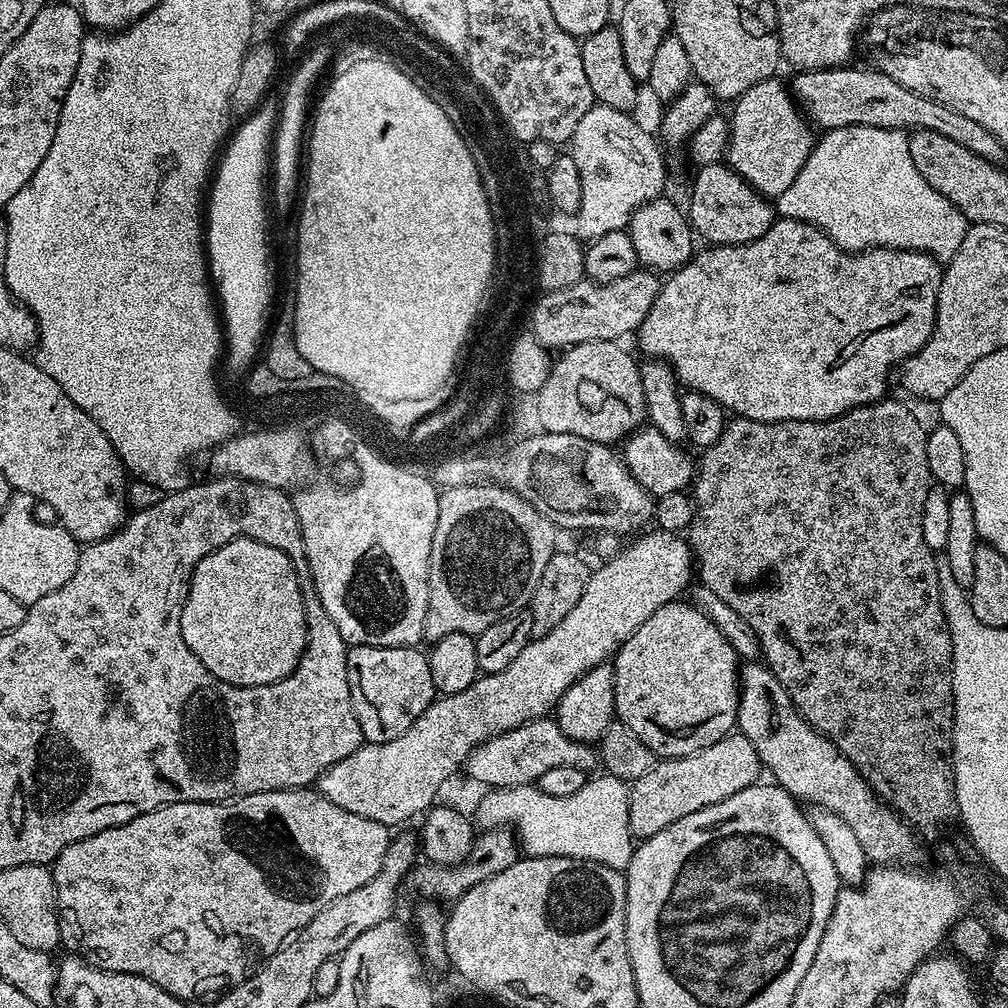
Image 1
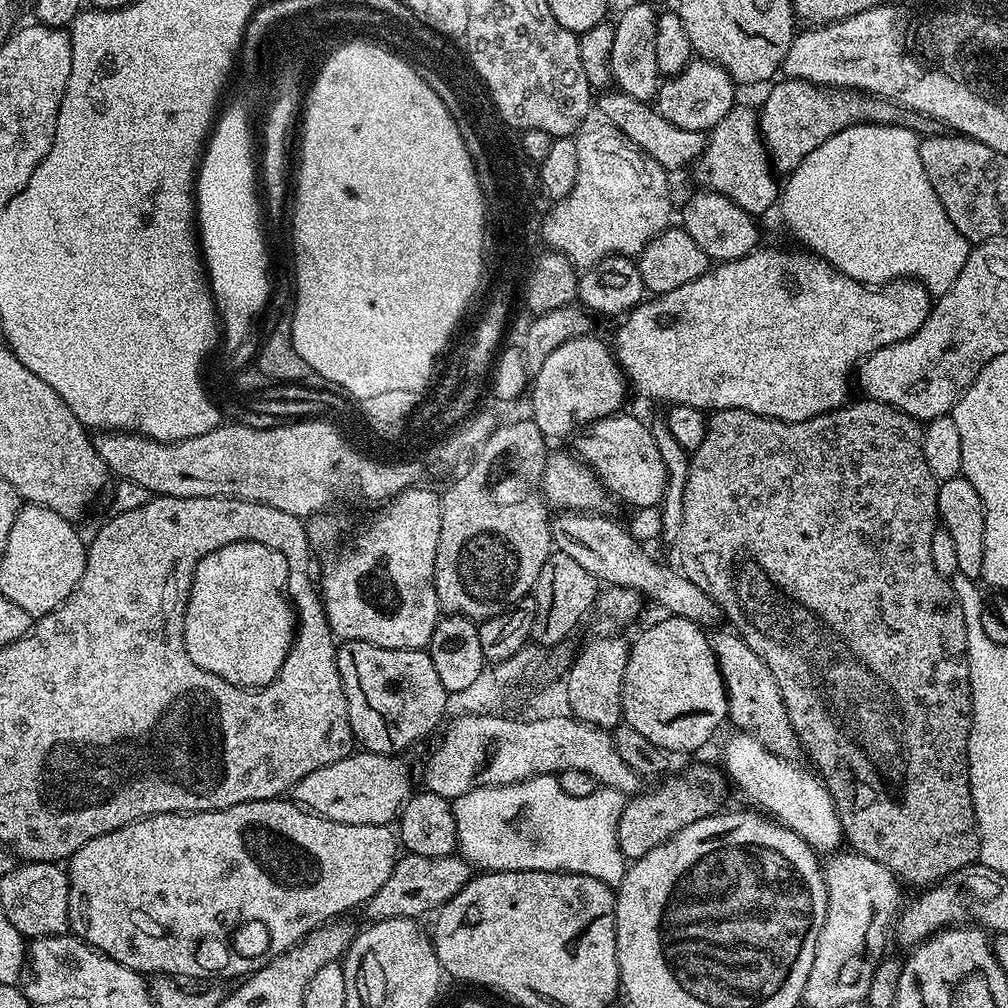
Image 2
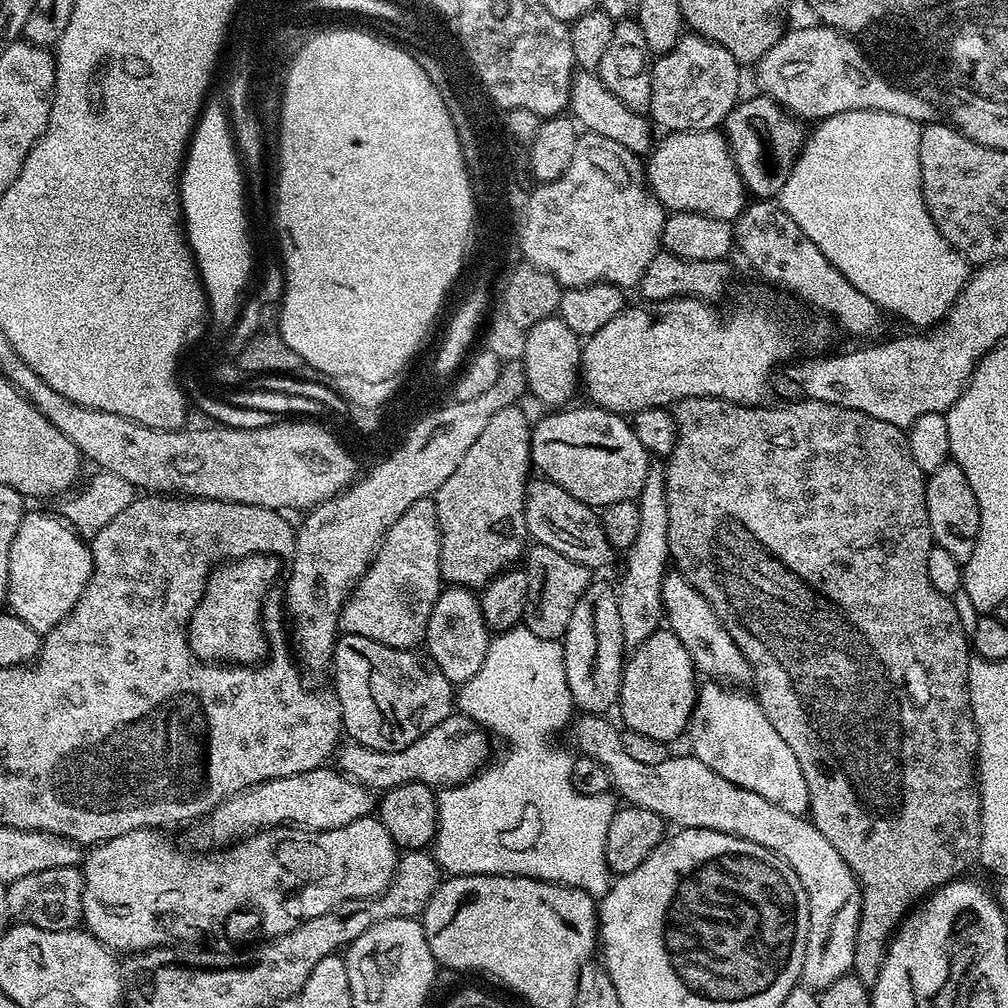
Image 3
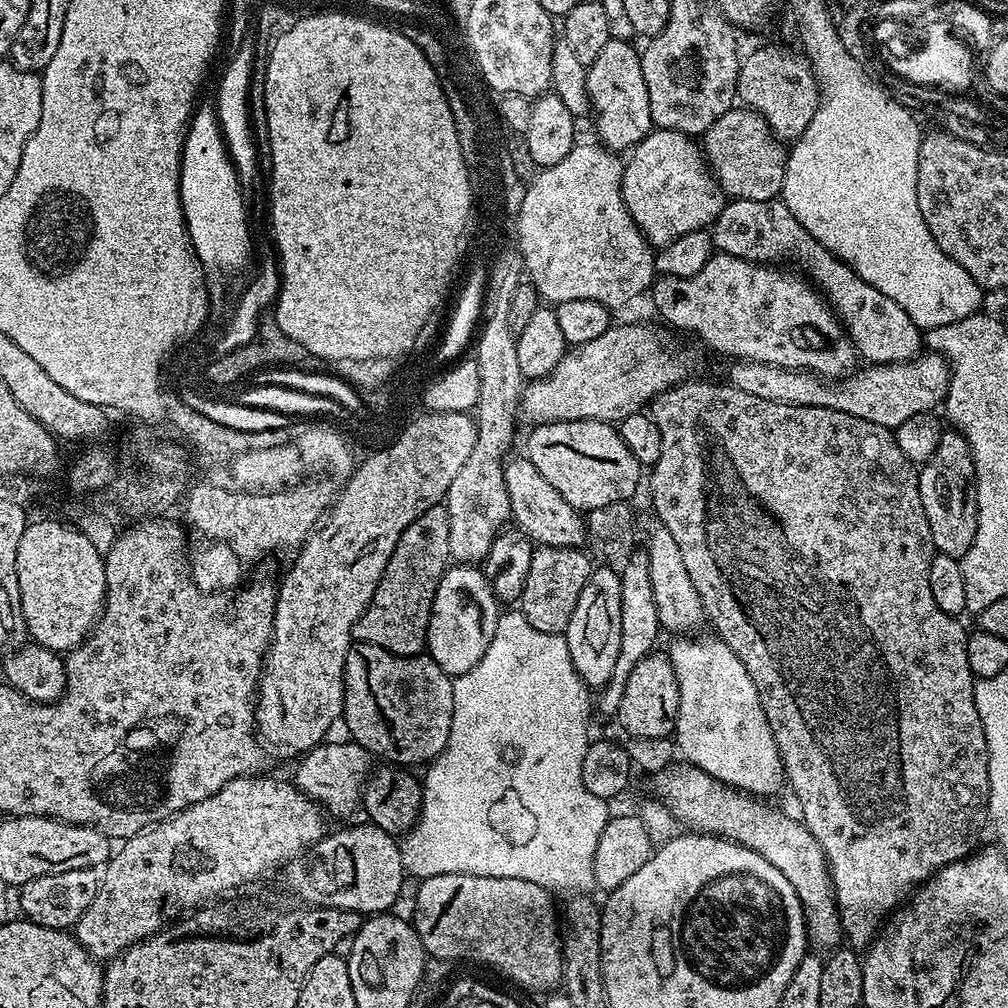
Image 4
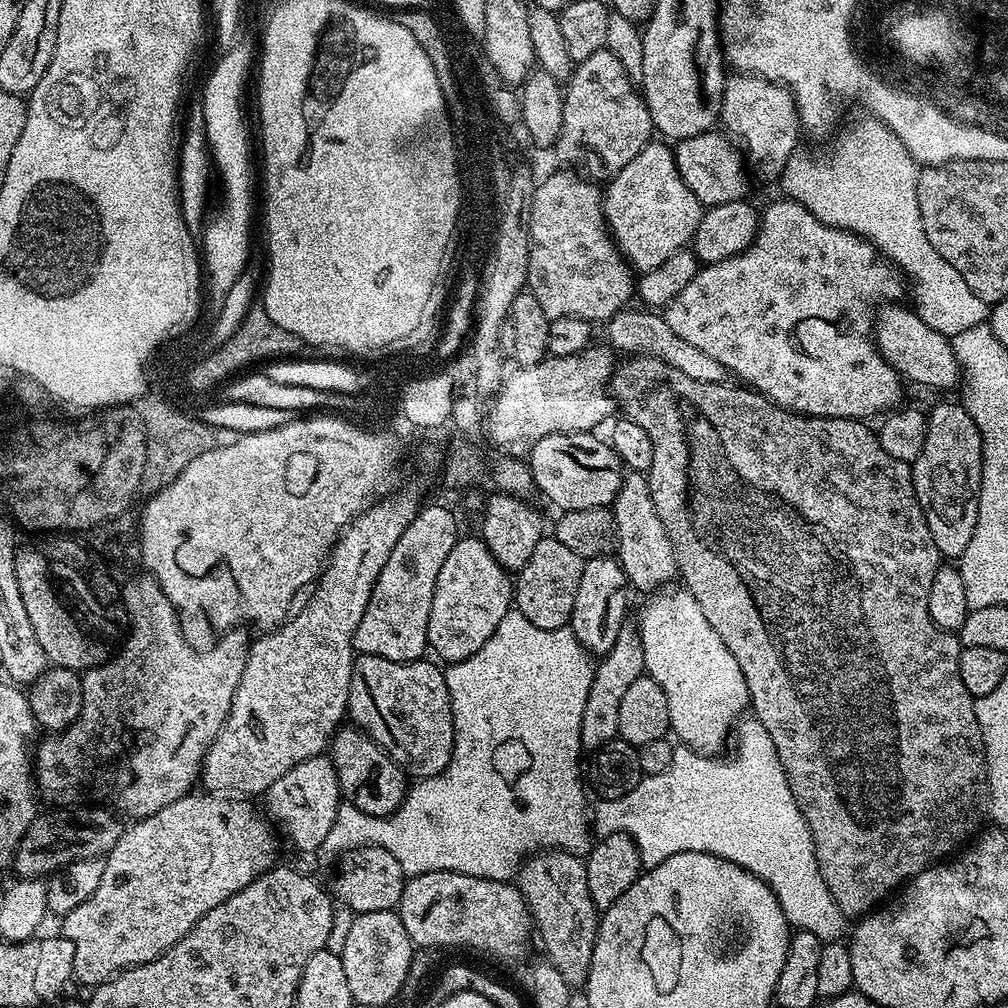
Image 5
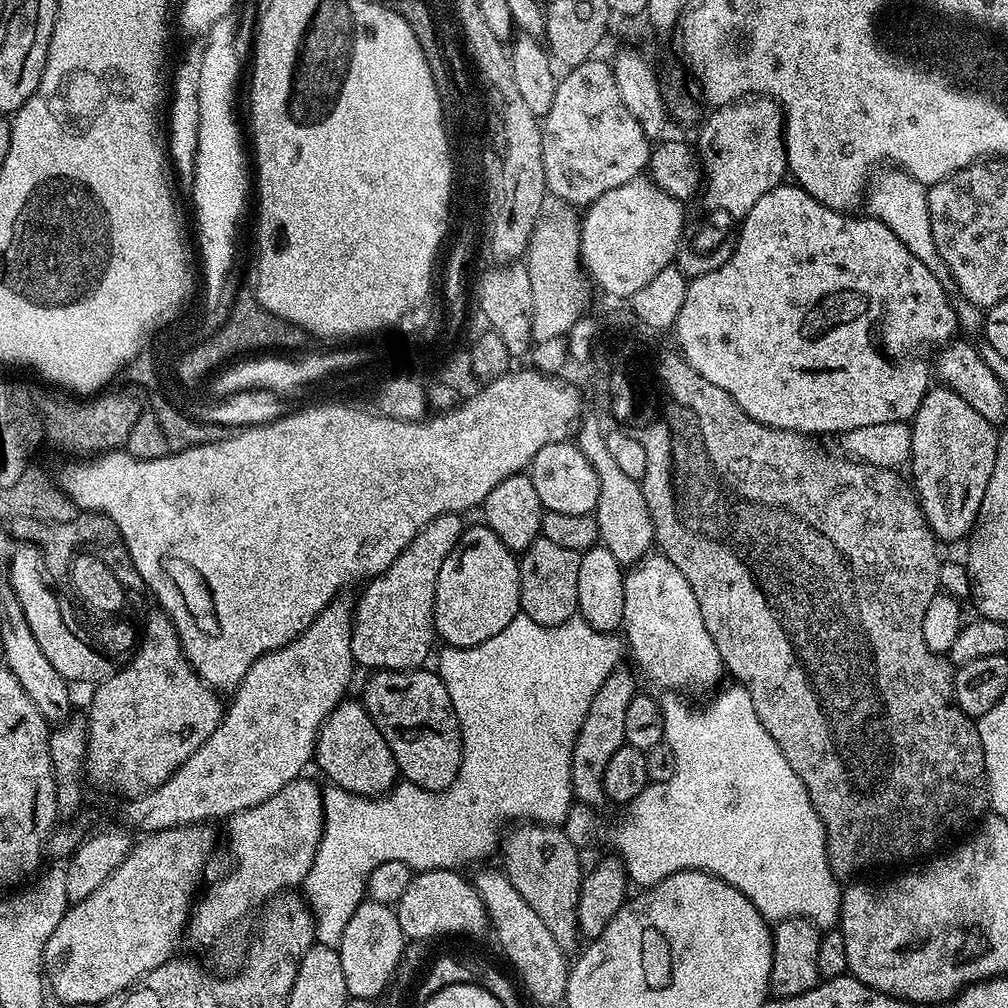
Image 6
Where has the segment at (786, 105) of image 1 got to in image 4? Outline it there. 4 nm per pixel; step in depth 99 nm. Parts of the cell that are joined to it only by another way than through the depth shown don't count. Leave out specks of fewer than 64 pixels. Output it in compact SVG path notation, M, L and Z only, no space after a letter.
M656 128L631 149L629 156L632 157L627 157L622 176L622 198L626 202L626 210L630 210L630 218L634 218L640 233L647 238L653 249L665 248L670 242L682 238L682 234L705 229L715 222L718 214L724 209L724 192L712 176L701 145L693 137L684 132Z

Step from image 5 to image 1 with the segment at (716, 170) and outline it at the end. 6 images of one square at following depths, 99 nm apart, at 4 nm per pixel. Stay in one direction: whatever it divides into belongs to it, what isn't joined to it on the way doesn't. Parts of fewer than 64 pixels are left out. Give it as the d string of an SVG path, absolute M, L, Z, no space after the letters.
M852 67L819 68L816 72L797 71L796 77L790 80L793 97L798 101L803 115L817 129L831 130L846 126L874 126L897 130L925 128L938 134L946 134L950 142L966 146L966 150L970 150L975 156L993 162L1003 161L1005 149L978 122L966 118L966 114L958 114L958 110L950 110L950 106L942 106L922 94L914 94L914 90L906 90L906 86L894 82L894 78L884 72L876 71L875 67Z

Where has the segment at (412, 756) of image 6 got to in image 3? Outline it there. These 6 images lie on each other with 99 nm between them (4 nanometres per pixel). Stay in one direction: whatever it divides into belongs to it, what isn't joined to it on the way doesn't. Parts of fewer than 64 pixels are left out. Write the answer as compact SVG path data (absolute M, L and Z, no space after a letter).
M341 635L331 653L332 680L344 719L344 730L355 743L376 752L400 752L454 712L454 685L438 670L431 656L407 648L391 648L361 636Z

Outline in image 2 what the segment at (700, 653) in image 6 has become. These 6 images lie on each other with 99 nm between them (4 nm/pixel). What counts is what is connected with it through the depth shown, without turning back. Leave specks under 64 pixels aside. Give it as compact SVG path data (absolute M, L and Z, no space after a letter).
M737 731L735 735L724 744L722 768L727 779L731 783L733 780L754 803L761 804L756 806L785 828L801 836L817 853L835 853L844 840L844 831L840 829L836 804L819 775L811 771L808 773L798 765L792 764L796 762L791 759L766 750L762 742L758 742L746 732Z

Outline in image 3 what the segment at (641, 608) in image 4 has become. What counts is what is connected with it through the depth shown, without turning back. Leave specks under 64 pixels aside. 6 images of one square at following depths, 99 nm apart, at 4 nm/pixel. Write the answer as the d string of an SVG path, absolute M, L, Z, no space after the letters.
M660 510L653 516L645 515L641 519L638 538L632 547L627 549L626 556L628 565L624 568L624 581L621 582L620 588L618 586L618 597L624 647L635 650L639 644L646 642L646 638L650 638L650 634L658 631L665 619L662 582L670 564L667 511Z

